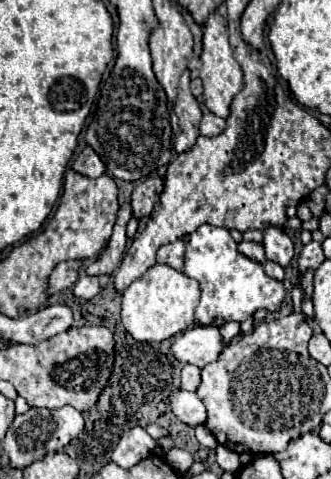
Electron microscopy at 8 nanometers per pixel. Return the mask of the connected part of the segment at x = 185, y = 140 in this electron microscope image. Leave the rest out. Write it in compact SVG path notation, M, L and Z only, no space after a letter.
M183 72L181 80L179 80L175 114L179 118L179 134L175 136L175 150L185 152L195 144L195 140L199 136L199 122L201 122L199 104L189 90L189 72Z

